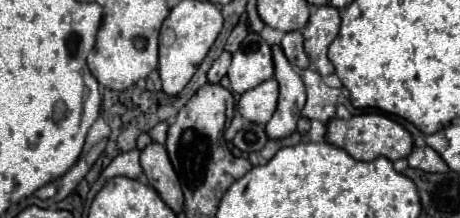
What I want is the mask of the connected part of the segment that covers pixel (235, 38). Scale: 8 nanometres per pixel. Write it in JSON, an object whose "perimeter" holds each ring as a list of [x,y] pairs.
{"perimeter":[[[237,24],[237,26],[233,28],[233,32],[229,34],[229,38],[227,38],[225,52],[235,54],[235,52],[237,52],[237,48],[239,48],[239,44],[241,44],[241,40],[245,38],[245,34],[247,34],[247,26],[245,26],[245,24]]]}

